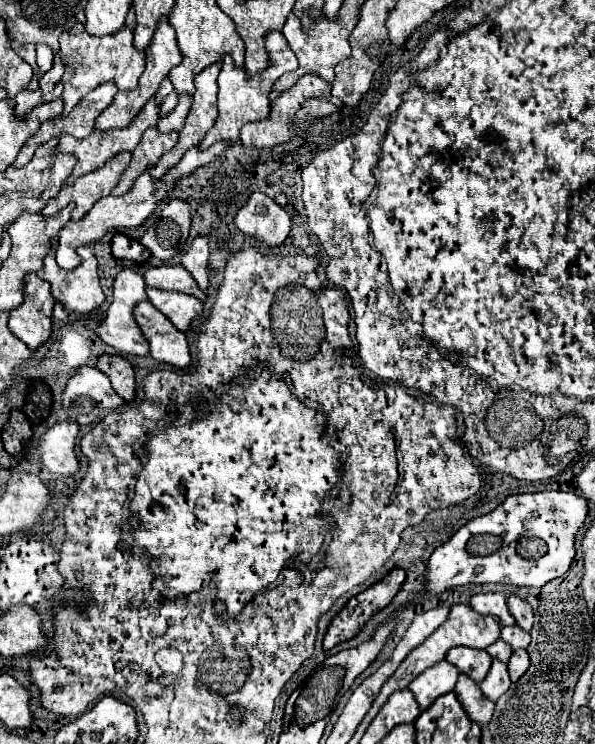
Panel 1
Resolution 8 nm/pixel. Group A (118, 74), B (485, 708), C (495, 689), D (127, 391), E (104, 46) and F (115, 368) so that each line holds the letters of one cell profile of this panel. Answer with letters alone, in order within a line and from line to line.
A E
B
C
D F

